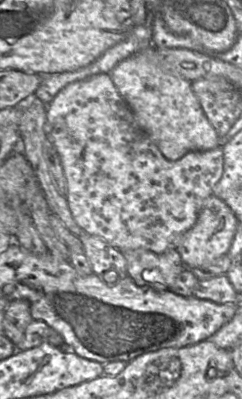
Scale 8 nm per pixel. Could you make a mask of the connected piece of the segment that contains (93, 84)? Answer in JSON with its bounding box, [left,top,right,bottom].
[47,73,223,254]

